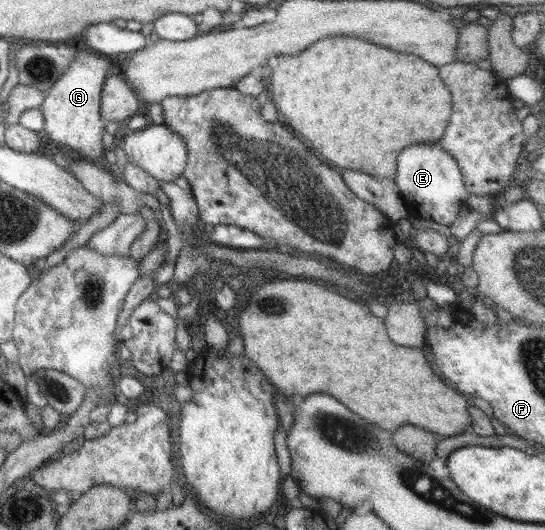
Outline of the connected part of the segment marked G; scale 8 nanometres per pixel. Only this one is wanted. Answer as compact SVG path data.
M85 47L85 52L73 54L67 71L63 73L51 88L44 93L39 109L43 117L43 130L46 132L45 143L50 148L73 150L86 160L97 160L104 154L103 129L105 120L100 113L100 98L103 81L108 75L111 62L109 57Z

